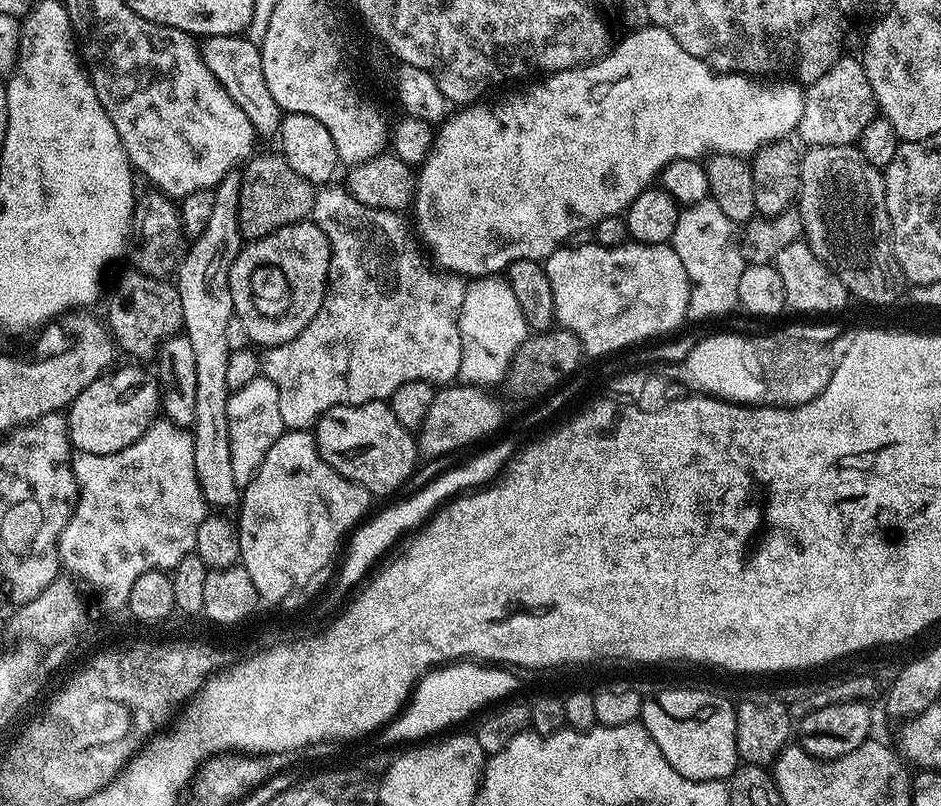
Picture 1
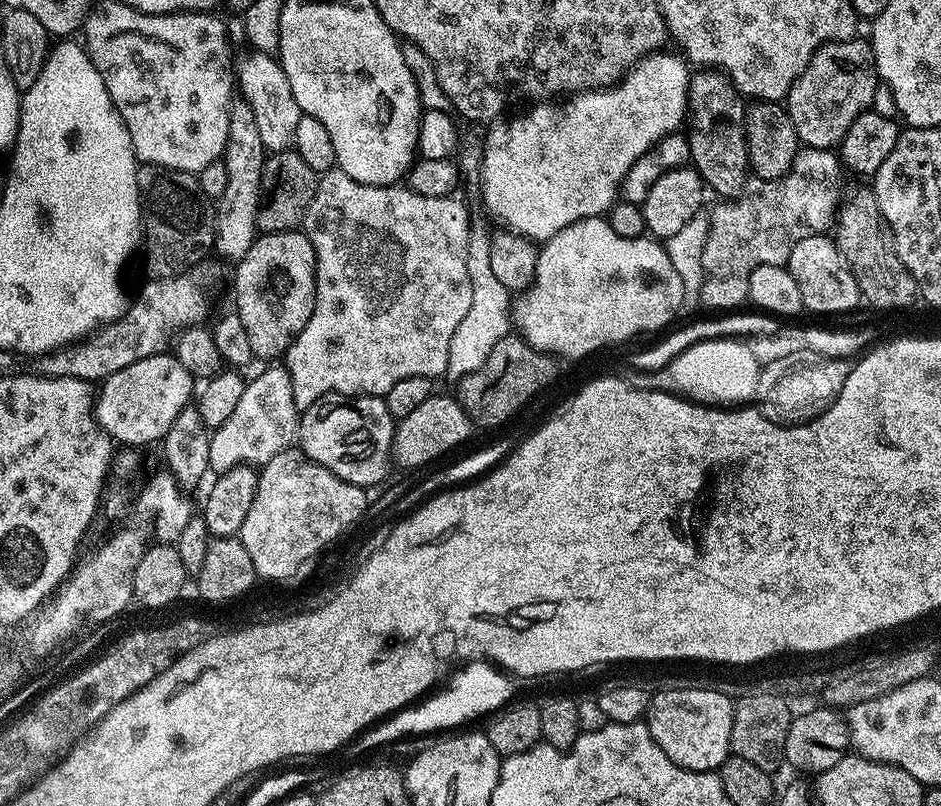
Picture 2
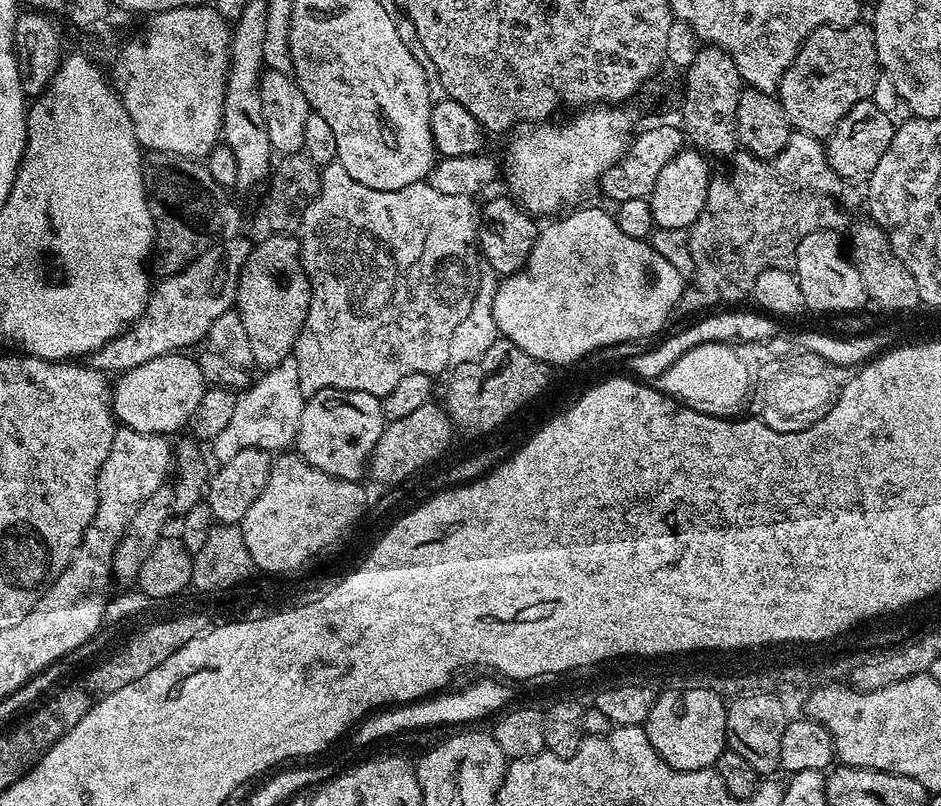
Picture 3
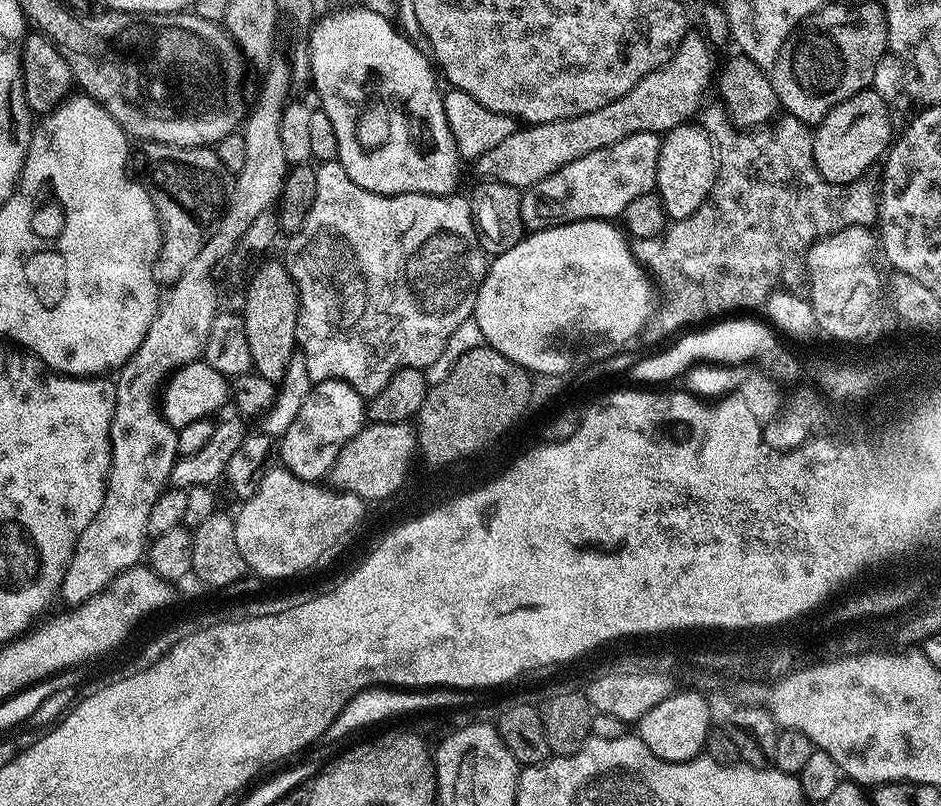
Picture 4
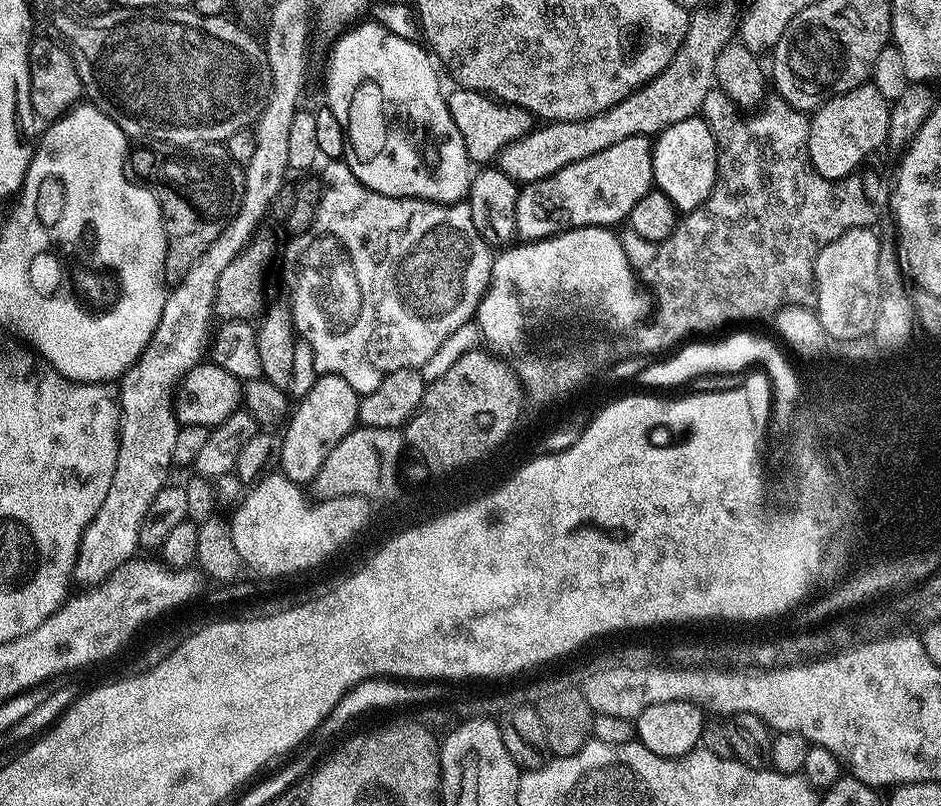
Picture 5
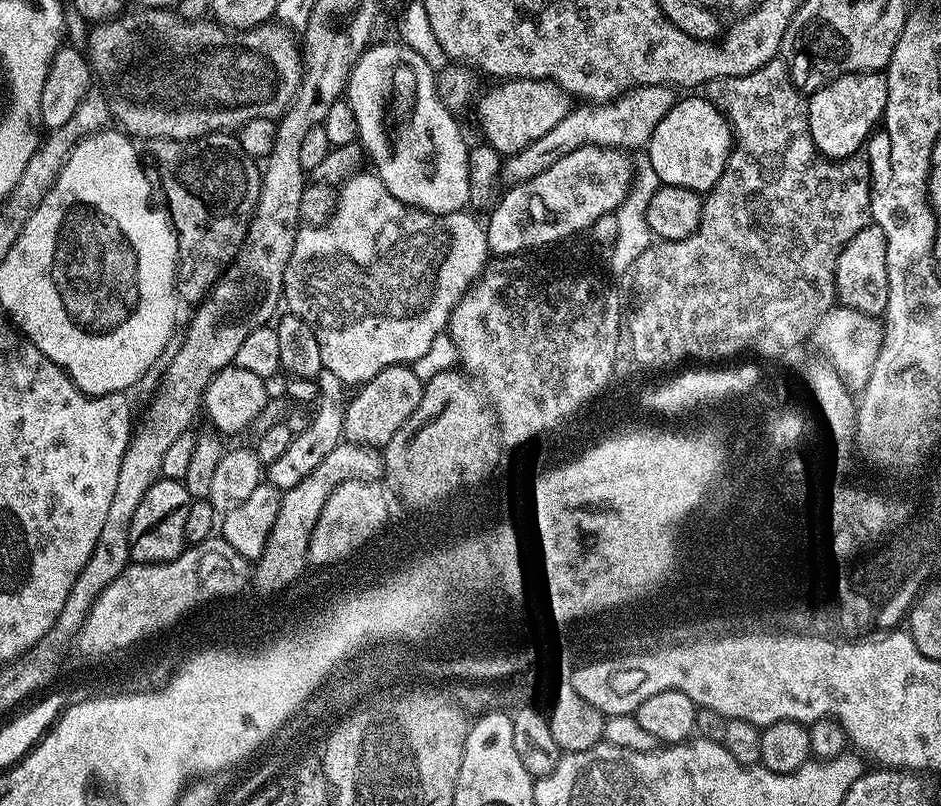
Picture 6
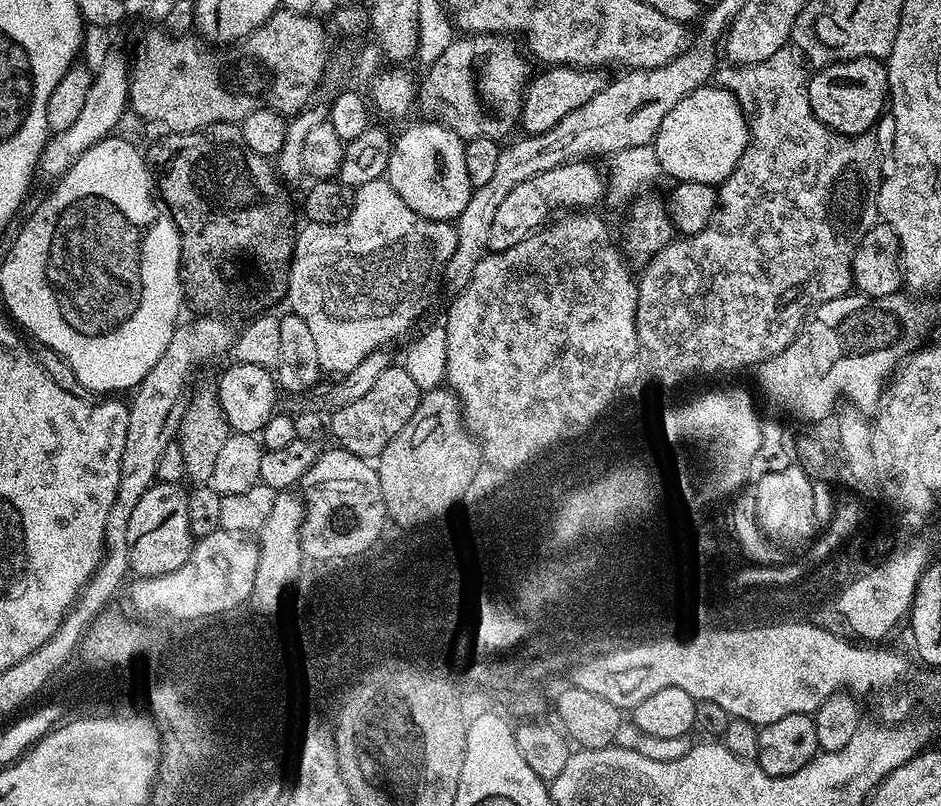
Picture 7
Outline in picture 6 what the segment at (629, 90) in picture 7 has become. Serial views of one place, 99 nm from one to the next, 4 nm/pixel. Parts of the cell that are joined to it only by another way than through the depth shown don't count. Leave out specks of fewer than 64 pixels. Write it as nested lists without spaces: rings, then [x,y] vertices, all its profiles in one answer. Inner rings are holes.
[[[648,85],[642,88],[633,89],[631,93],[620,97],[619,100],[611,104],[582,104],[573,107],[567,114],[566,118],[558,122],[553,130],[544,134],[542,138],[536,139],[525,150],[518,151],[514,155],[504,160],[503,179],[509,185],[520,184],[522,181],[528,181],[530,178],[537,177],[543,170],[549,169],[554,162],[558,162],[559,158],[565,157],[566,154],[573,153],[574,150],[580,149],[584,145],[598,145],[603,148],[622,147],[626,150],[633,150],[640,146],[645,147],[651,138],[654,130],[657,128],[658,122],[666,116],[675,104],[676,96],[669,87],[665,85]]]

